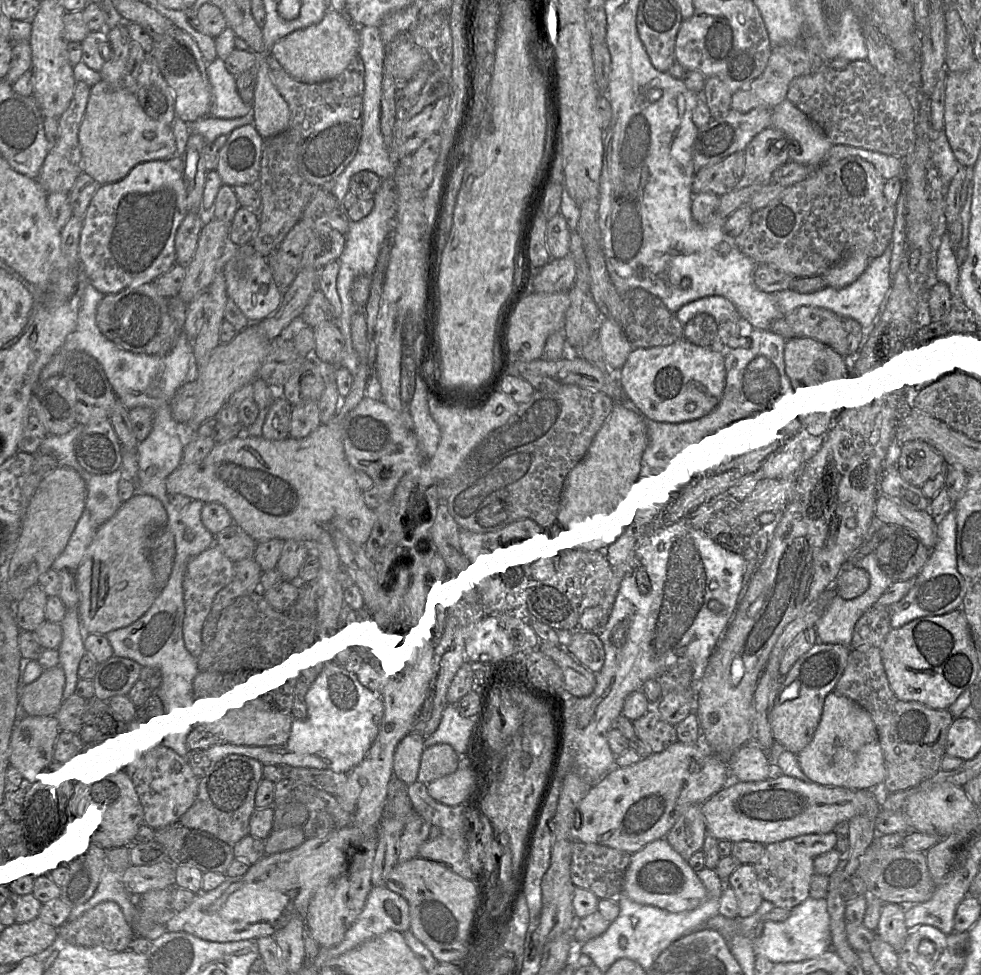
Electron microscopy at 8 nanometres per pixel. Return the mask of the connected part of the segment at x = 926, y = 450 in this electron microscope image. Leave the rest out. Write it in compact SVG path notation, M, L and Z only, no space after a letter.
M901 439L898 469L912 485L921 487L932 475L944 468L943 455L931 444L921 439Z

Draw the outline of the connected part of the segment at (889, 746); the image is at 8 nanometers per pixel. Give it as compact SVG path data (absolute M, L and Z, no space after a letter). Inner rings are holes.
M861 647L856 650L851 649L847 665L833 692L858 703L870 714L875 724L886 766L886 778L881 786L883 794L915 787L940 770L940 762L945 755L947 732L955 718L947 709L931 709L918 702L903 701L897 698L889 685L880 648Z

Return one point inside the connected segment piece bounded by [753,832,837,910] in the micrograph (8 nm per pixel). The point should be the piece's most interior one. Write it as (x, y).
(784, 872)

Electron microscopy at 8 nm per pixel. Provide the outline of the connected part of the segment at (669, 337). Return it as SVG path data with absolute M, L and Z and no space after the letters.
M642 288L621 294L620 326L633 348L667 346L684 338L684 326L656 296Z

